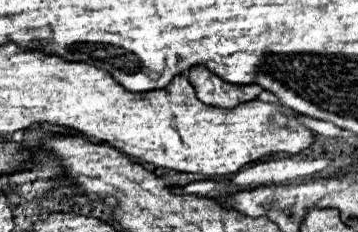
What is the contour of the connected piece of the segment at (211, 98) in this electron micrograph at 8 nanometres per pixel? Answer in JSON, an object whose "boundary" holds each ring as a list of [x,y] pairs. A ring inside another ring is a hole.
{"boundary":[[[194,66],[188,78],[196,88],[200,102],[210,106],[220,106],[220,108],[234,108],[242,102],[250,102],[262,92],[262,88],[256,84],[250,84],[250,86],[228,84],[202,66]]]}

